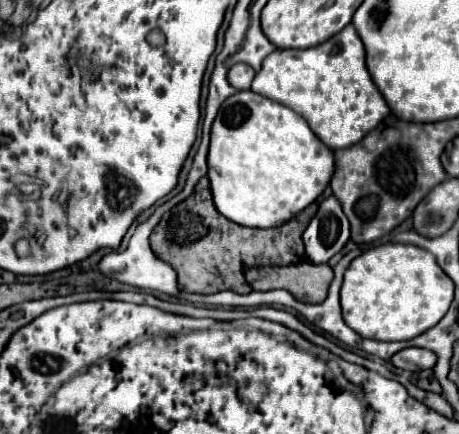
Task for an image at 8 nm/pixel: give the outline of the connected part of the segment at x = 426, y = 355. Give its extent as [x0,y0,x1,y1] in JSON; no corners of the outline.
[392,349,436,371]

